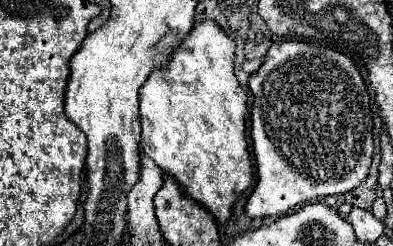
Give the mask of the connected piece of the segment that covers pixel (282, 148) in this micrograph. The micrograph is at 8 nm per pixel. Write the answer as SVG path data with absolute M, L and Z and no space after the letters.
M279 41L271 45L265 63L249 77L249 89L255 97L251 137L259 177L245 207L249 217L281 217L323 197L349 193L365 181L375 153L371 97L351 57L305 41Z

